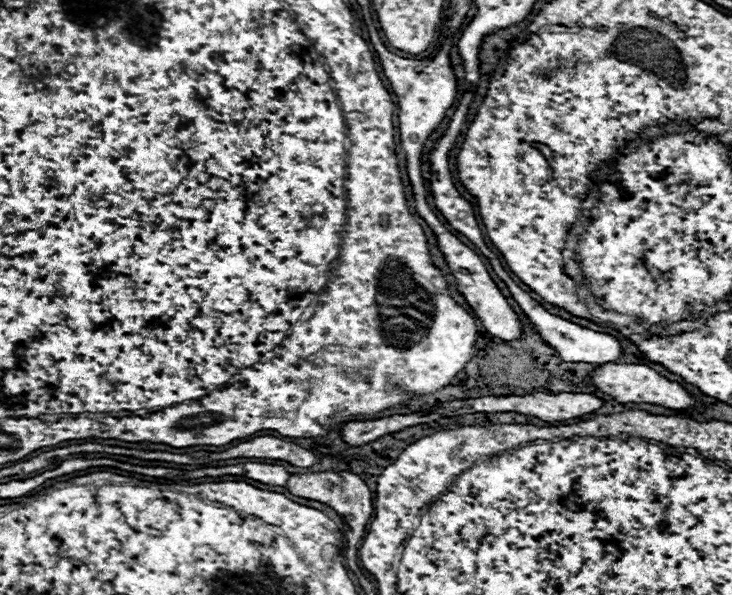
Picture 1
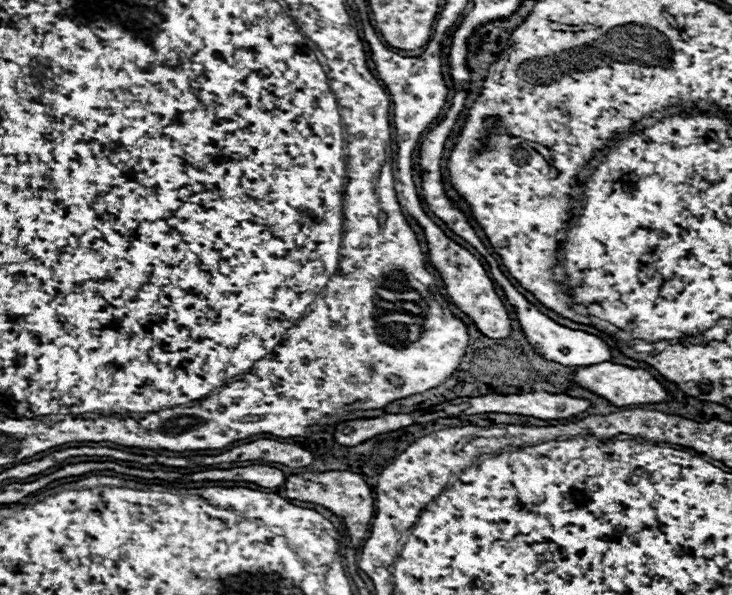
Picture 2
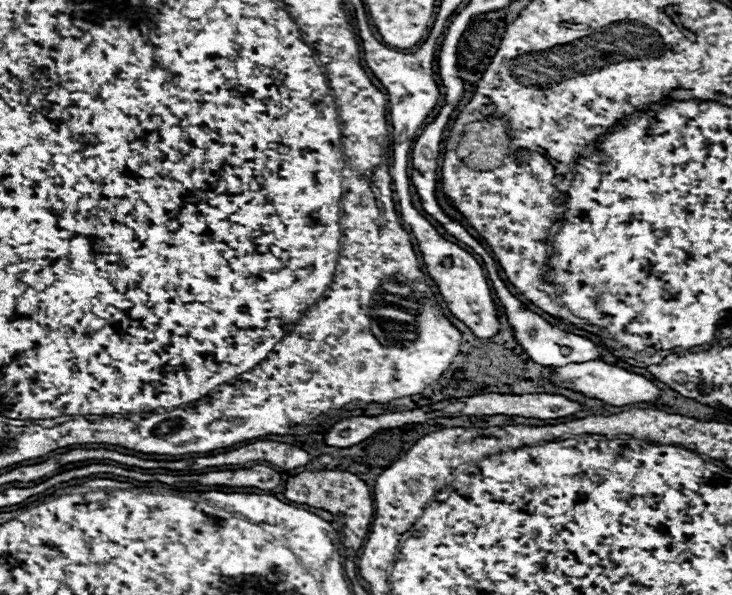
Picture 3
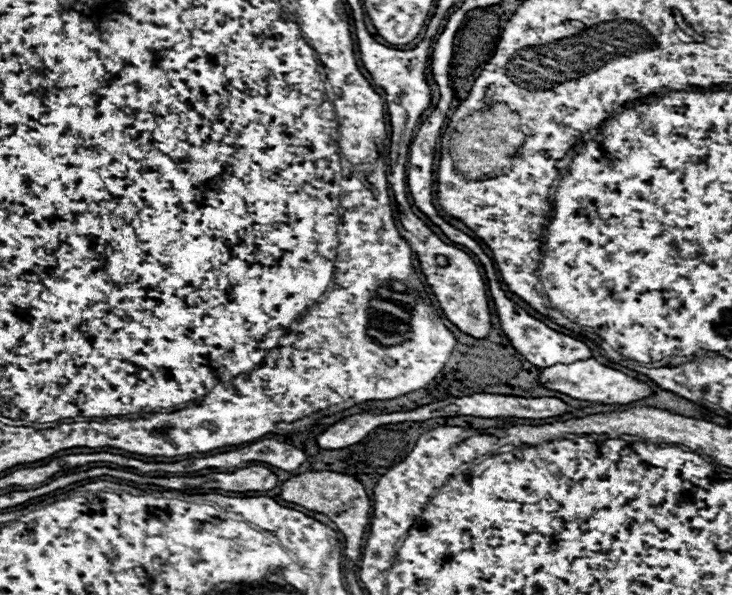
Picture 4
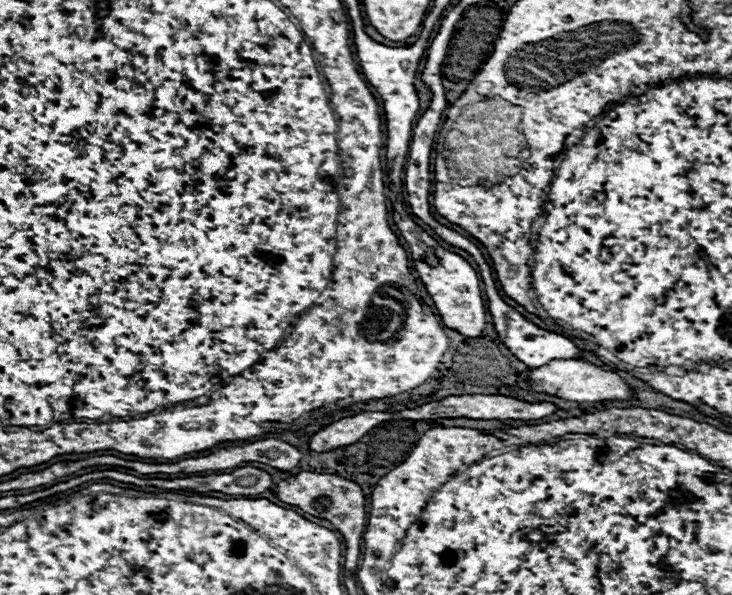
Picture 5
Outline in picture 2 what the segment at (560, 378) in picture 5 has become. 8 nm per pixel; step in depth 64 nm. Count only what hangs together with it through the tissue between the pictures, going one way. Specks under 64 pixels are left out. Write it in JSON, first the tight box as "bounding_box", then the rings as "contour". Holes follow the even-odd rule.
{"bounding_box":[576,362,674,406],"contour":[[[602,362],[584,366],[576,372],[576,382],[582,388],[588,388],[596,392],[598,396],[610,400],[616,406],[628,406],[628,404],[658,404],[658,402],[674,402],[674,396],[664,388],[662,382],[658,382],[648,370],[644,368],[630,368],[622,364]]]}

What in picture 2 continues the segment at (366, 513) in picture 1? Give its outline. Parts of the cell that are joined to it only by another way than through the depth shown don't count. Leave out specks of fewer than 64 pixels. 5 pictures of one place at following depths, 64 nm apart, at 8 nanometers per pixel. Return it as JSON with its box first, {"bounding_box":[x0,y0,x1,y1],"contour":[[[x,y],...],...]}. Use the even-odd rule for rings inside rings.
{"bounding_box":[286,472,374,548],"contour":[[[306,472],[306,474],[292,474],[286,480],[286,496],[294,500],[304,500],[304,502],[314,502],[322,504],[328,510],[332,510],[336,516],[346,518],[348,526],[348,546],[358,548],[364,542],[364,536],[368,532],[368,524],[374,516],[374,498],[370,492],[370,486],[354,472]]]}

